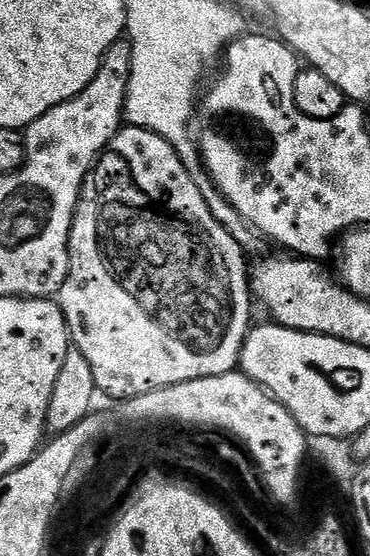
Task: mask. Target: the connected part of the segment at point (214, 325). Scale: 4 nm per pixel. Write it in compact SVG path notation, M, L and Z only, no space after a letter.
M121 128L84 180L68 240L68 274L58 294L58 304L68 324L71 344L82 355L86 355L86 363L90 363L94 371L97 390L103 396L105 393L117 403L123 403L129 397L137 397L152 389L233 372L239 366L240 352L244 349L244 340L248 338L249 328L253 324L254 294L250 288L250 261L244 258L244 253L245 246L239 245L234 235L230 235L230 231L226 231L226 227L222 227L222 223L214 219L206 199L202 199L202 191L198 191L194 179L190 179L182 159L171 143L148 129Z

